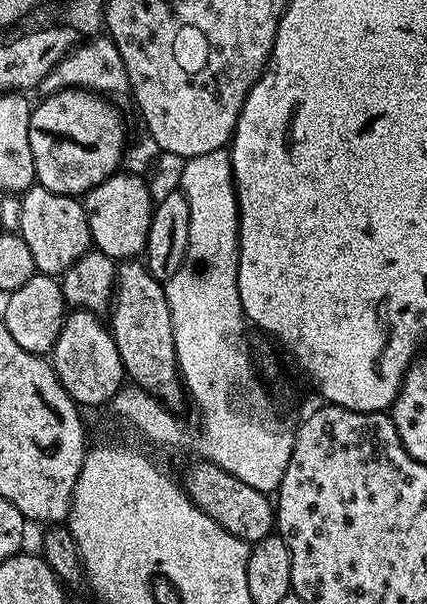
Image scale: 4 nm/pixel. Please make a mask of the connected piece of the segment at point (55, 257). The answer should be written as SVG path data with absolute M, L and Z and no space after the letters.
M37 184L21 195L21 200L18 233L32 252L35 271L61 276L80 256L84 256L91 249L85 205L77 197L57 194Z

